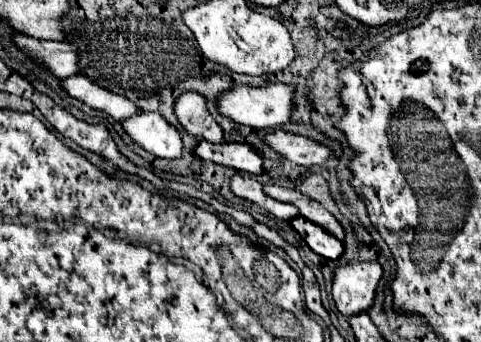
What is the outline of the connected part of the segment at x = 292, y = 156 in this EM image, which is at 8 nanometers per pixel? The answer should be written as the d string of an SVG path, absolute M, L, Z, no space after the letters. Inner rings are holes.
M277 130L273 134L267 134L265 136L265 142L275 152L287 156L289 160L293 160L295 164L301 164L301 166L317 166L317 164L323 164L333 154L333 150L329 146L319 144L313 138L305 138L305 136L283 132L283 130Z

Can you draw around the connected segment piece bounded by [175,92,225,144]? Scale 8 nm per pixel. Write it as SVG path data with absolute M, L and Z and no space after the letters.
M185 92L179 96L179 102L175 104L175 114L183 128L207 142L223 144L223 128L215 122L211 112L207 110L205 96L199 92Z

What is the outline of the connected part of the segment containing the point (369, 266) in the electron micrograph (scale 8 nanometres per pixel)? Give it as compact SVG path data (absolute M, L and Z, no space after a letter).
M353 262L335 270L333 300L337 310L351 318L367 312L375 302L375 290L383 276L379 262Z

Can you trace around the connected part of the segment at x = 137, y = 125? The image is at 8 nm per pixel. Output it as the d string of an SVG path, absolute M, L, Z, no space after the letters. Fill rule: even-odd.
M143 112L131 120L121 122L125 132L147 152L161 158L179 158L183 144L179 130L169 124L159 112Z

